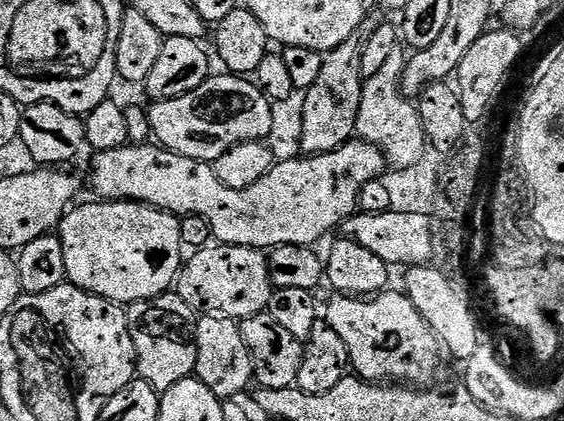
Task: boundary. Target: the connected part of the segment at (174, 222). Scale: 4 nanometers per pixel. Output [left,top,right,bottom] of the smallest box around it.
[60,202,183,305]

